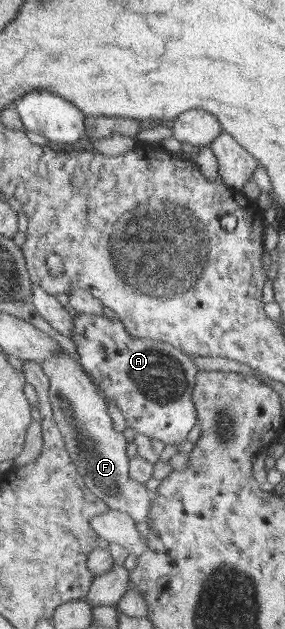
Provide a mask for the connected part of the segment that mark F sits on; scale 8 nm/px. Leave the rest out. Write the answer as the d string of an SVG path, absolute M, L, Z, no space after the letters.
M67 352L44 360L42 366L51 379L49 393L56 423L80 475L84 476L84 481L109 508L125 512L136 522L147 522L151 512L152 494L146 491L144 483L134 481L128 475L130 459L126 455L126 437L123 431L114 430L112 417L106 412L108 403L105 396L98 391L93 379L88 378L83 365L78 364Z

